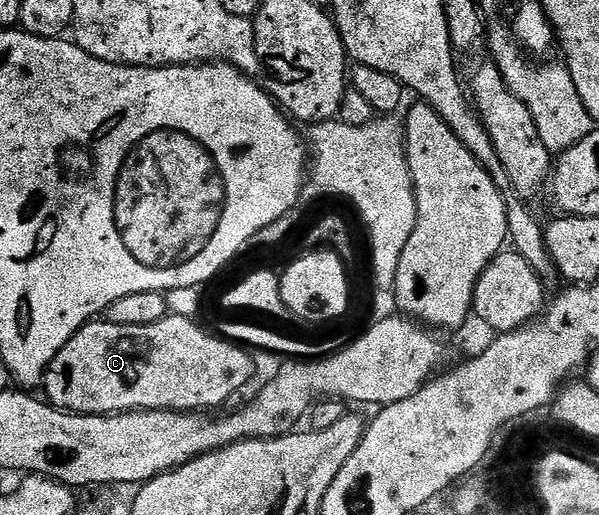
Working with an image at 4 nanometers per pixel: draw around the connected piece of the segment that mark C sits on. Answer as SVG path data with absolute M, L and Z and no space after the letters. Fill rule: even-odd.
M167 315L162 321L154 321L154 325L138 325L137 327L127 327L126 325L114 325L107 321L89 321L73 339L65 345L54 357L54 361L48 367L48 372L44 374L42 384L43 394L47 402L54 407L59 407L66 411L71 411L78 415L114 415L121 411L194 411L197 413L207 412L209 409L220 409L224 402L231 397L235 391L240 391L244 386L249 386L253 382L249 376L248 359L232 347L226 347L223 343L216 343L216 340L209 338L210 333L205 331L199 322L193 321L186 316Z

